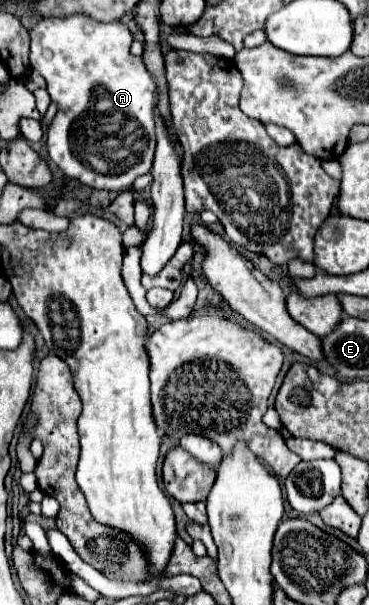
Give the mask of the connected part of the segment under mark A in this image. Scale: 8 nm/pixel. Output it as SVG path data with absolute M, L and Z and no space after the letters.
M88 16L68 18L44 18L30 30L30 66L38 70L46 80L46 90L52 102L58 104L58 112L52 118L48 136L48 156L58 168L74 180L98 190L122 192L132 188L136 176L148 174L156 150L156 84L146 72L142 58L130 54L132 34L128 26L120 22L96 22Z

